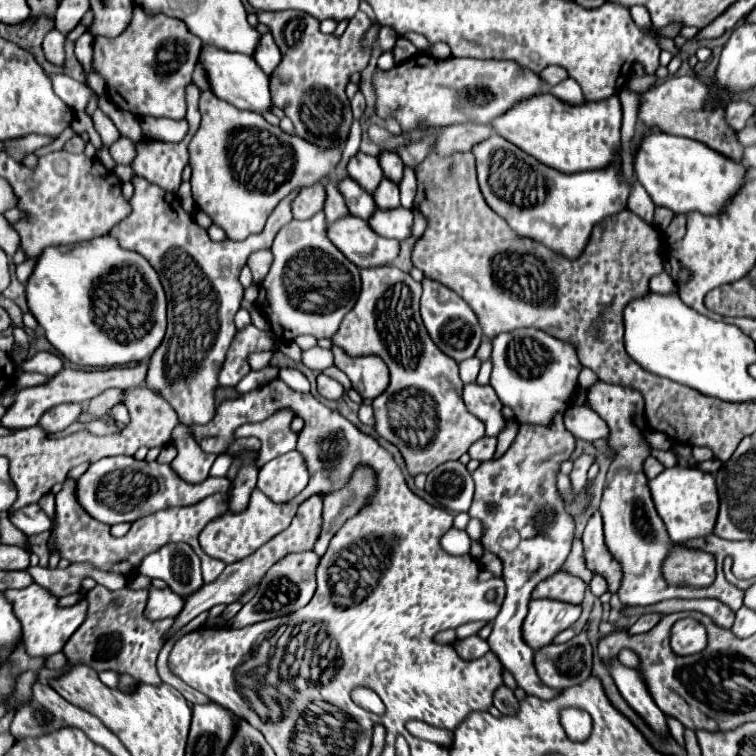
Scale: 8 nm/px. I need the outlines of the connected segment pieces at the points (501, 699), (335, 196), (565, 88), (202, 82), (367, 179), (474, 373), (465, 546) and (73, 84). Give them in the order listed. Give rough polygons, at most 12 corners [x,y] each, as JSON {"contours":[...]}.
{"contours":[[[508,686],[494,692],[494,706],[512,716],[518,712],[518,700]],[[334,182],[326,184],[324,214],[328,222],[350,214]],[[572,78],[556,84],[552,96],[564,104],[586,102],[580,86]],[[200,61],[196,64],[192,80],[201,92],[210,90],[206,72]],[[358,152],[348,160],[348,176],[366,192],[382,180],[376,156]],[[474,356],[459,363],[459,375],[466,384],[474,382],[480,360]],[[452,528],[442,538],[450,554],[470,554],[470,536]],[[52,74],[54,92],[74,108],[85,110],[89,86],[66,74]]]}

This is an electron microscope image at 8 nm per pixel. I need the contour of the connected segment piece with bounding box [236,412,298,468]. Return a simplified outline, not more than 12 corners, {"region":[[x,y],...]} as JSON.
{"region":[[276,412],[258,424],[246,424],[236,436],[256,436],[262,468],[296,448],[290,430],[294,414]]}

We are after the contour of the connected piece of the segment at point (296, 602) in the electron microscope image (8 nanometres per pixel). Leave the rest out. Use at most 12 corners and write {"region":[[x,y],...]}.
{"region":[[290,552],[262,578],[232,628],[306,606],[320,558]]}

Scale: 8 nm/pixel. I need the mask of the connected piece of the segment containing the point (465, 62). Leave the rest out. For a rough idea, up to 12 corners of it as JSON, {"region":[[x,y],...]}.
{"region":[[422,54],[376,70],[402,132],[490,124],[546,92],[514,62]]}

